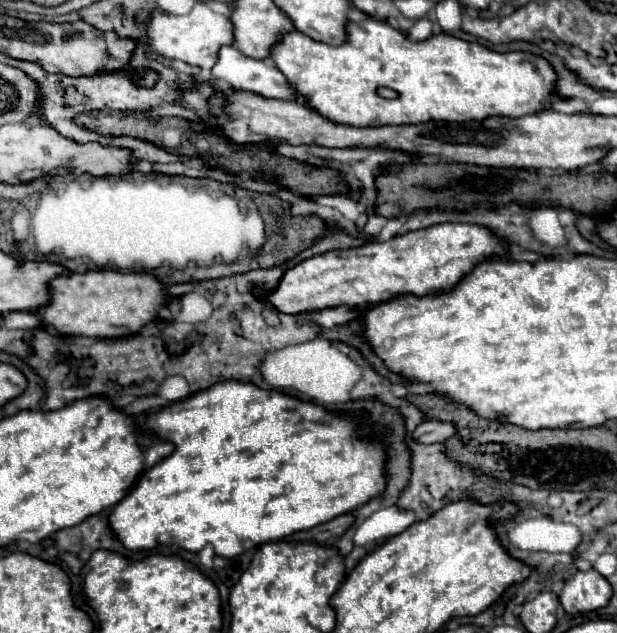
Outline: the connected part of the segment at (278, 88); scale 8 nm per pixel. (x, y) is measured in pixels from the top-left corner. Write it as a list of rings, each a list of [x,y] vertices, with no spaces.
[[[223,46],[219,50],[219,60],[211,68],[211,76],[215,82],[229,84],[235,90],[255,92],[263,98],[297,100],[295,90],[273,62],[243,56],[235,46]]]

